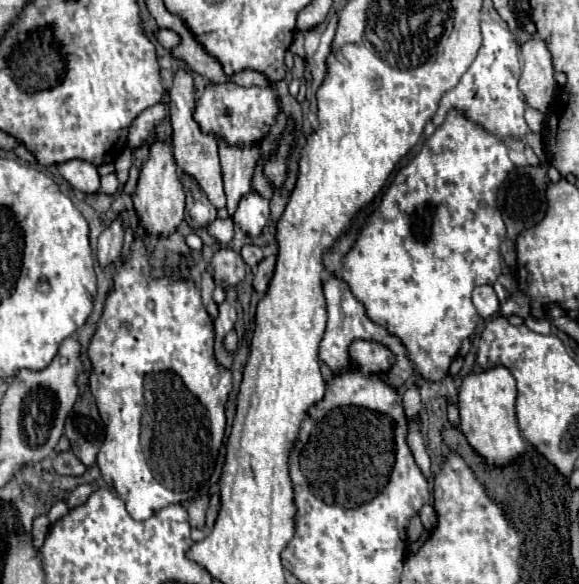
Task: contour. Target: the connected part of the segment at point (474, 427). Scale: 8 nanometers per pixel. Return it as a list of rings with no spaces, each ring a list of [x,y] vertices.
[[[493,367],[489,371],[469,375],[463,379],[459,391],[461,431],[467,437],[469,445],[483,457],[487,465],[507,467],[519,455],[525,453],[525,441],[521,437],[515,417],[515,397],[517,397],[515,379],[505,367]]]

